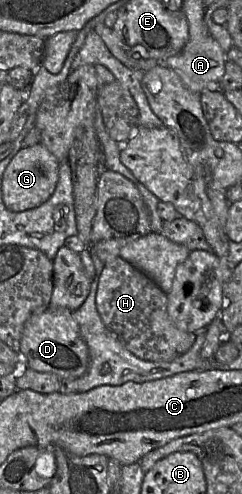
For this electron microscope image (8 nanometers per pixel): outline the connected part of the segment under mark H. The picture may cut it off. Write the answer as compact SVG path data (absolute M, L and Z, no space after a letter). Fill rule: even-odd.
M120 257L104 264L96 308L106 329L133 355L146 361L171 361L187 352L196 335L179 330L167 312L167 294L147 275Z

